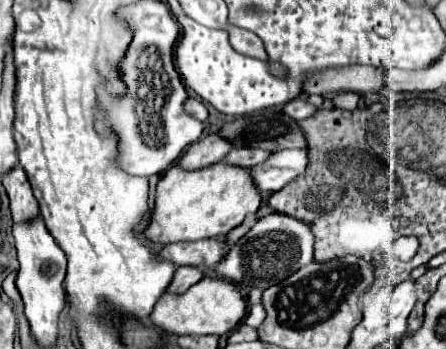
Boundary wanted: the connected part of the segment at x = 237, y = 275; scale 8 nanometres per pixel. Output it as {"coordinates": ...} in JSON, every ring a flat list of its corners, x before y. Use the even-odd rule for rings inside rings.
{"coordinates":[[273,213,261,217,251,227,251,231,229,249,229,255,225,255,223,263,217,267,217,275,241,285,243,291,249,291,253,287,267,289,287,279,293,271,301,269,305,263,311,263,315,251,313,245,315,245,315,235,305,221]]}

